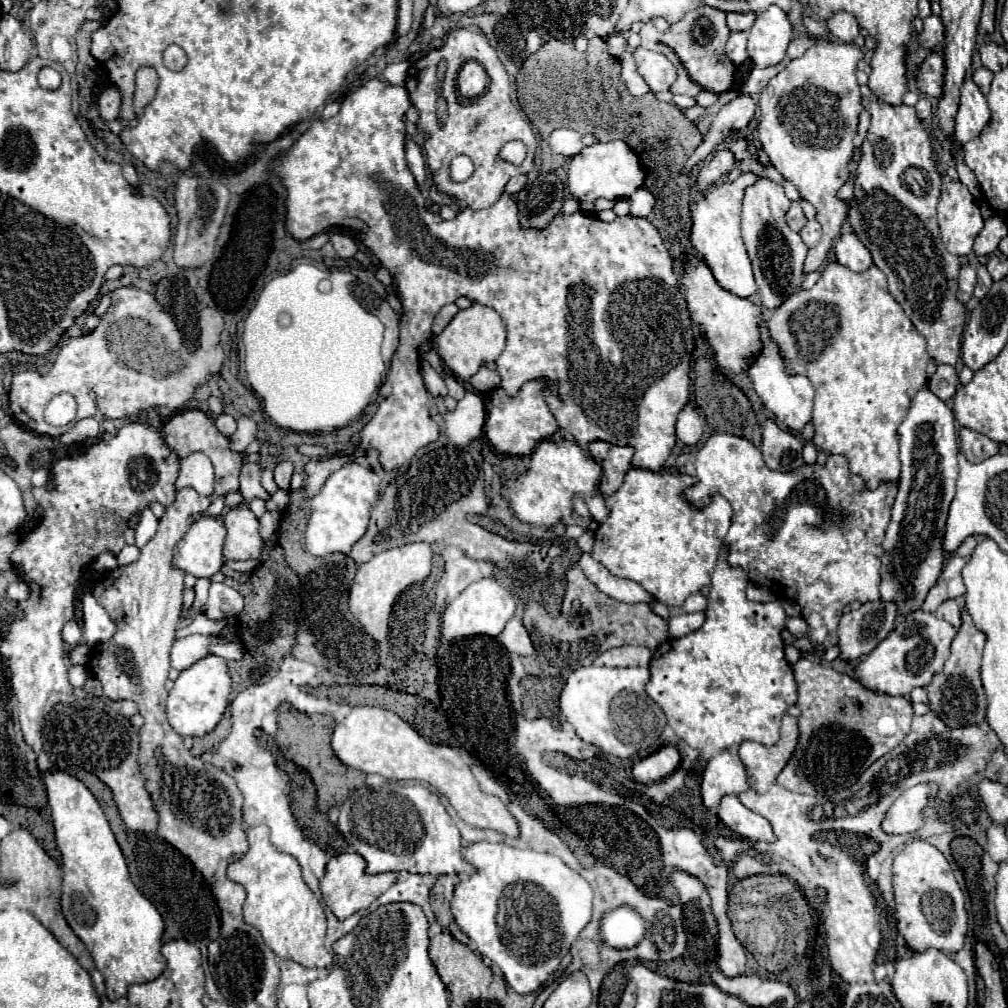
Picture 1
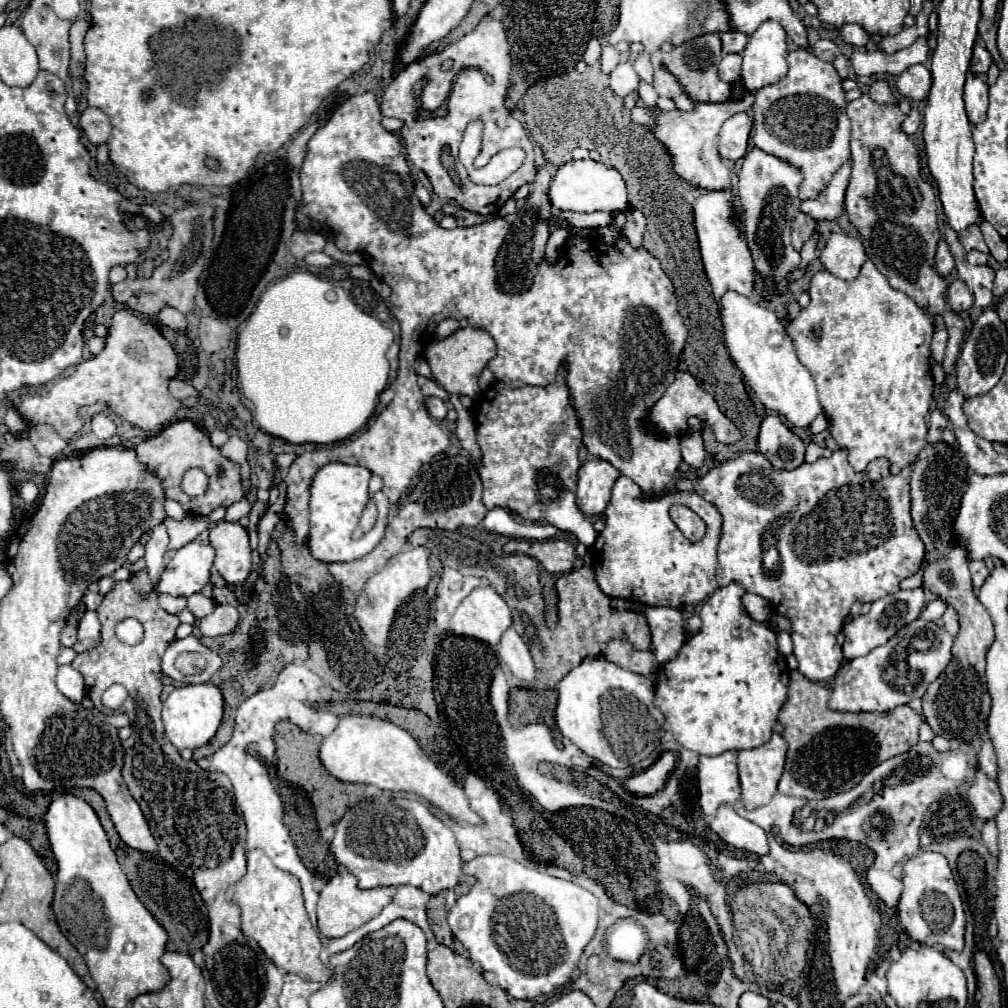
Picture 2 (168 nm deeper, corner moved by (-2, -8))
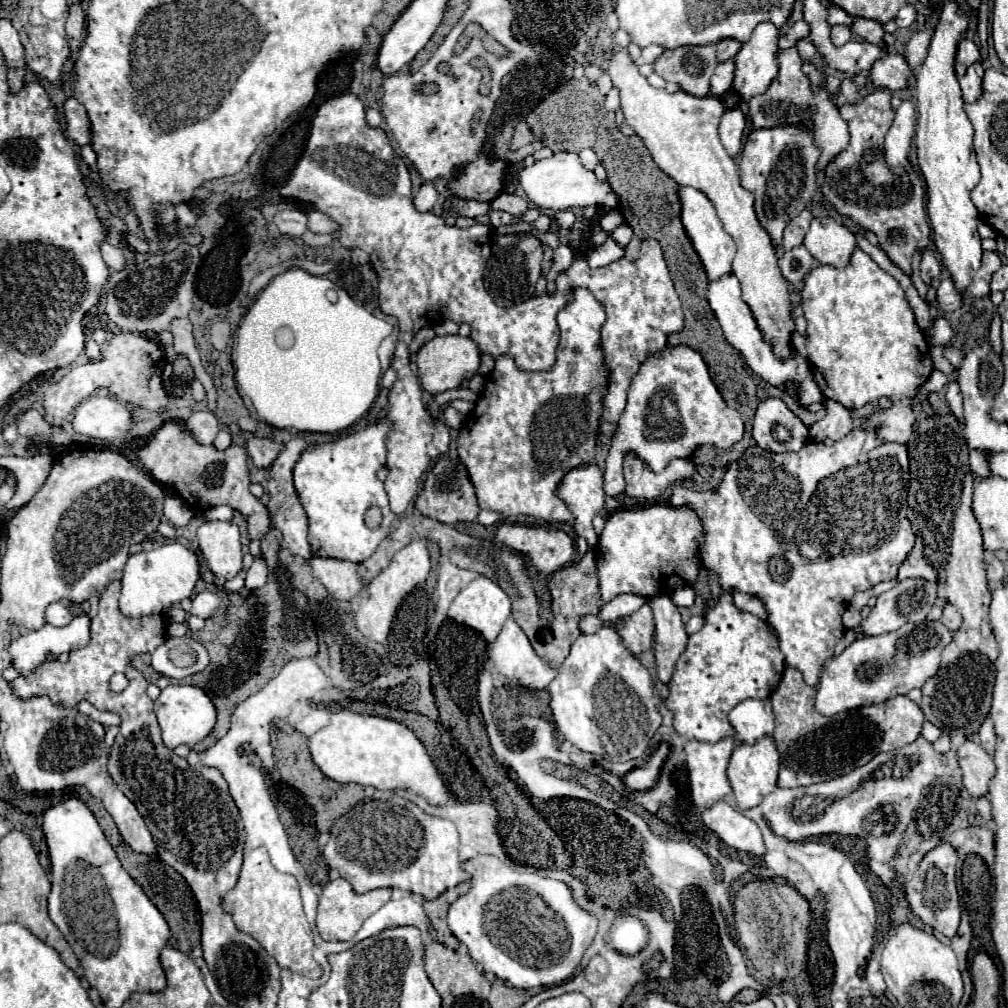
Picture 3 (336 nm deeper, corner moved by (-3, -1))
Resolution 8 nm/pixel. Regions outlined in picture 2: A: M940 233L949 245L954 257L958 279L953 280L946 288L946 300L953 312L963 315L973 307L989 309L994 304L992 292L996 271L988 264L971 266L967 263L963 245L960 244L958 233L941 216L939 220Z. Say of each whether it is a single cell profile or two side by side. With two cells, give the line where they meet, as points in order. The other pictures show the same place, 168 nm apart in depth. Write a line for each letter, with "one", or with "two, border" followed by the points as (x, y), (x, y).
A: two, border (957, 279), (960, 279), (966, 285), (974, 303)

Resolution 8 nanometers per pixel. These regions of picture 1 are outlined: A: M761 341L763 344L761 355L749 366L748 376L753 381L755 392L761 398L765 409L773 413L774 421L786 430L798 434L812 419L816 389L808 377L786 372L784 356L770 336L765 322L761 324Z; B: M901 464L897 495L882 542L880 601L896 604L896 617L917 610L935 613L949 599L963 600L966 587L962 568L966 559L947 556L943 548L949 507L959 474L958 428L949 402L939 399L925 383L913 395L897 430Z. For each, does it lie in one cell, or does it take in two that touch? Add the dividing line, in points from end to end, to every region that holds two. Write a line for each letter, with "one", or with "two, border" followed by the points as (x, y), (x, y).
A: one
B: two, border (947, 556), (941, 573), (924, 597), (921, 609)

